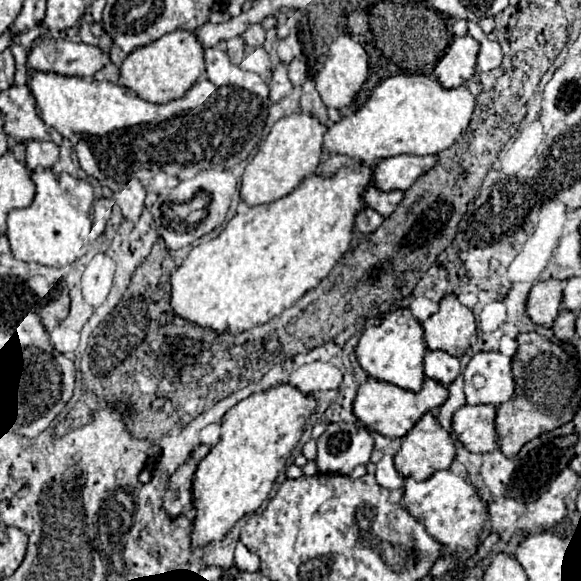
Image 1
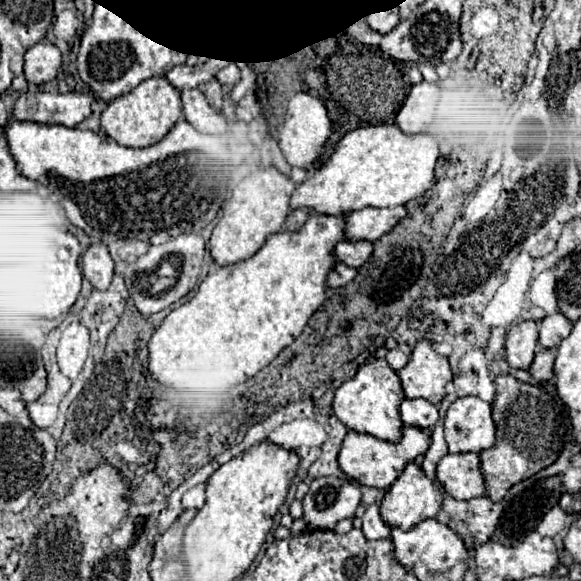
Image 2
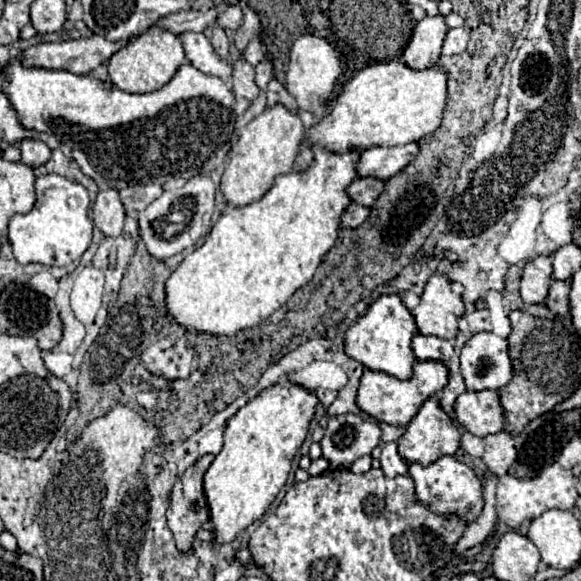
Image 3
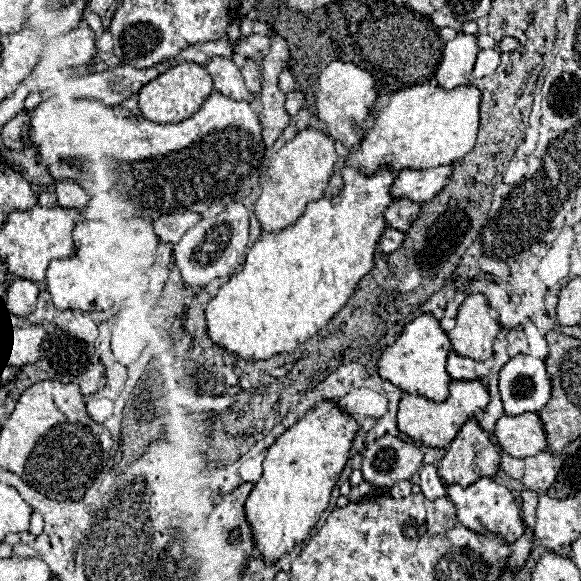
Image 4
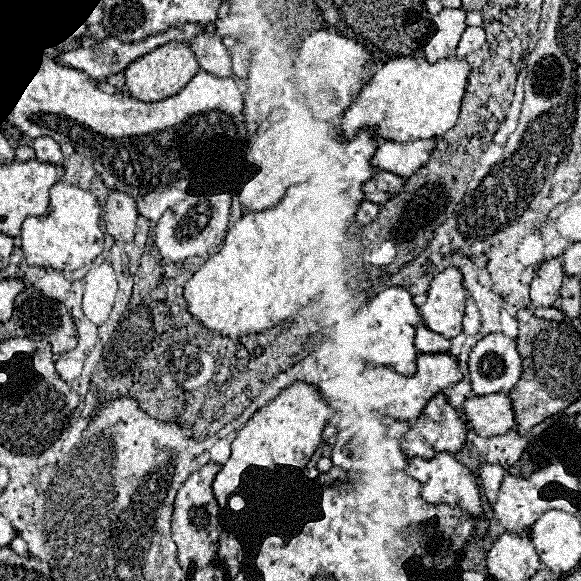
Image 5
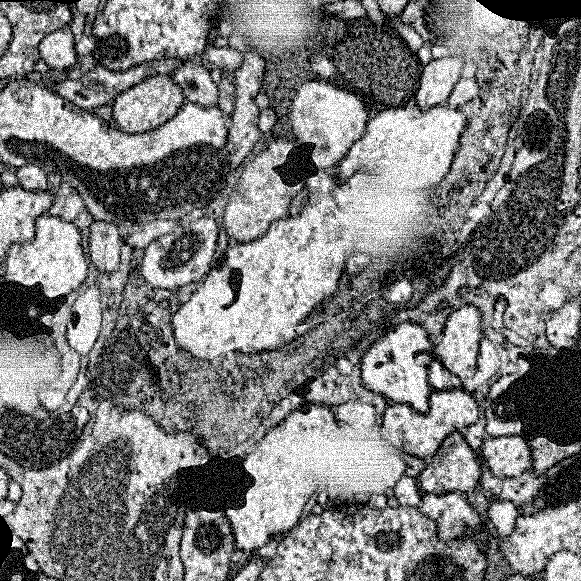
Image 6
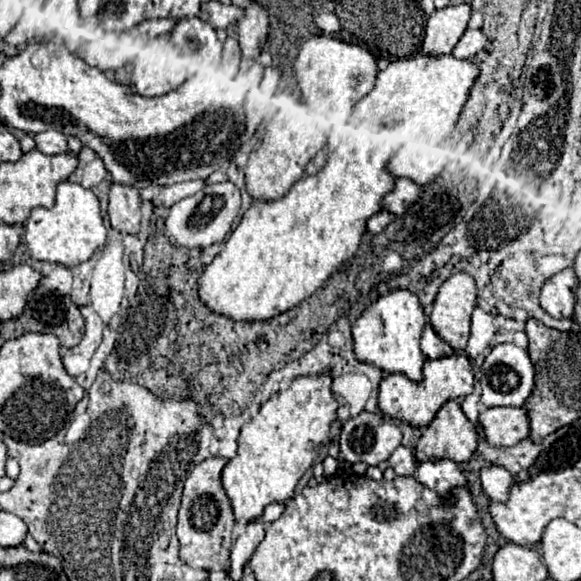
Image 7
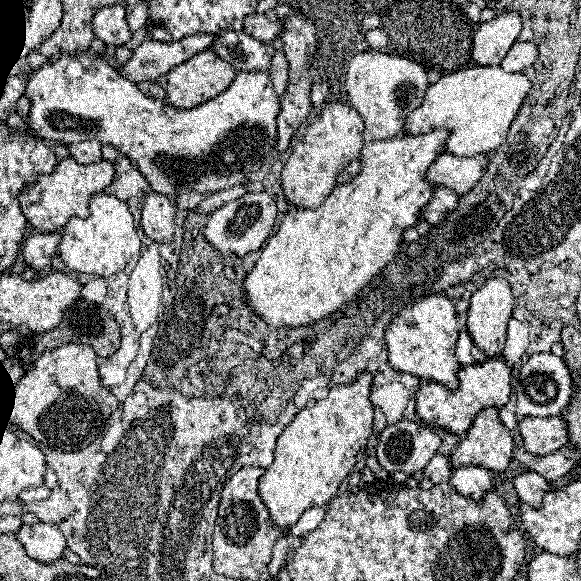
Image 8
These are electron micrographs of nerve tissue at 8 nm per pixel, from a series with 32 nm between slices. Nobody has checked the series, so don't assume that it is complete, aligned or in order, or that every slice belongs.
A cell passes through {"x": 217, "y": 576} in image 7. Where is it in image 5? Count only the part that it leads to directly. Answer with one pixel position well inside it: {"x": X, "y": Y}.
{"x": 347, "y": 544}

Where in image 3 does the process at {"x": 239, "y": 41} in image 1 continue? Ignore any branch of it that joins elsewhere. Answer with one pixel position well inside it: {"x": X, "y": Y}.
{"x": 220, "y": 42}

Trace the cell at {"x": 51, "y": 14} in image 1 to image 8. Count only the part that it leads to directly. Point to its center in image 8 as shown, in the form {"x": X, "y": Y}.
{"x": 109, "y": 23}

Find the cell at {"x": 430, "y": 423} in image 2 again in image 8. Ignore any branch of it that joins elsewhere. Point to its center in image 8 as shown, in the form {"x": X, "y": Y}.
{"x": 468, "y": 354}

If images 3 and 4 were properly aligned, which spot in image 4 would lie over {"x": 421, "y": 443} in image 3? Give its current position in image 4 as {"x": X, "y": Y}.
{"x": 460, "y": 466}

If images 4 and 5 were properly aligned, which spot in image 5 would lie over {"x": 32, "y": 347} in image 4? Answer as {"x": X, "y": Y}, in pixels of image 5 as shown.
{"x": 3, "y": 304}

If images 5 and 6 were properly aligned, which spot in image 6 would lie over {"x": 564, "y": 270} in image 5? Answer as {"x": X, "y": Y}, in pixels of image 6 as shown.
{"x": 580, "y": 313}

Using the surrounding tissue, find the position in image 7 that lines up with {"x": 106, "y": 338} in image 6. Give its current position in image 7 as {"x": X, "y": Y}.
{"x": 127, "y": 302}

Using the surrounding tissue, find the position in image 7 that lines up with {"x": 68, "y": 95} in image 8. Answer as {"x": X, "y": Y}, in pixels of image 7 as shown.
{"x": 33, "y": 84}

